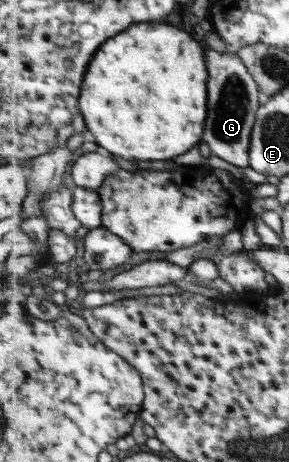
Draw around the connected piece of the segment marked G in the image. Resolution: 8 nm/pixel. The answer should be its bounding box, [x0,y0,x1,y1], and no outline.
[202,42,263,169]

